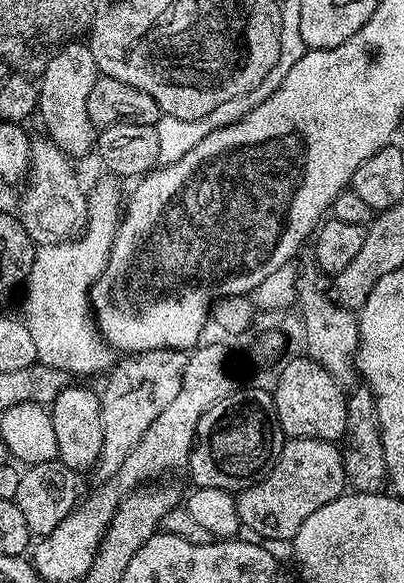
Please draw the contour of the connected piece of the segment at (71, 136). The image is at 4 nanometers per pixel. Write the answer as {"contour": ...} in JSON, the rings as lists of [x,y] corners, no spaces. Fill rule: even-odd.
{"contour":[[[73,39],[62,44],[49,58],[47,67],[39,74],[39,92],[37,95],[37,113],[45,124],[48,140],[52,141],[58,149],[61,149],[66,157],[78,159],[92,154],[95,149],[98,130],[91,123],[91,115],[87,115],[87,95],[91,95],[91,87],[95,87],[98,79],[95,55],[91,55],[88,44],[81,39]]]}

